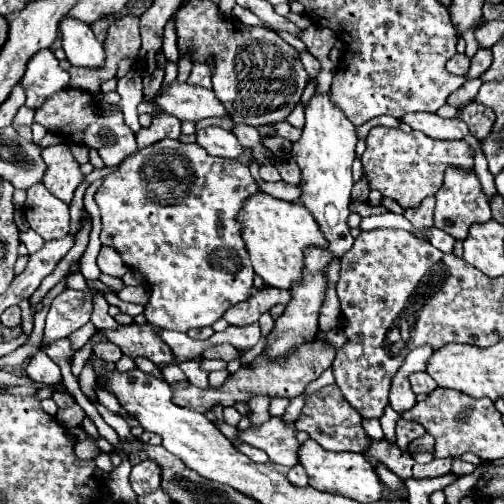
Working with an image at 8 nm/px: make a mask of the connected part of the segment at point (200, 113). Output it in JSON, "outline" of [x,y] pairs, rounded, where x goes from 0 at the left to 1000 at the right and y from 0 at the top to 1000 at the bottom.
{"outline":[[[343,159],[335,171],[323,171],[304,198],[323,222],[343,226],[355,238],[395,242],[403,234],[450,226],[442,206],[423,187],[423,179],[391,175],[391,167],[351,159]]]}

